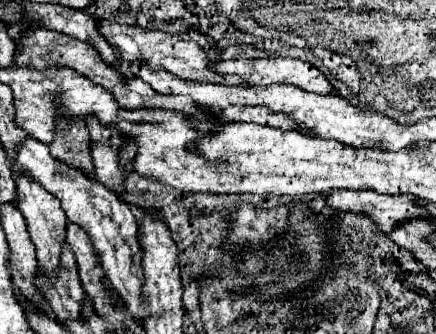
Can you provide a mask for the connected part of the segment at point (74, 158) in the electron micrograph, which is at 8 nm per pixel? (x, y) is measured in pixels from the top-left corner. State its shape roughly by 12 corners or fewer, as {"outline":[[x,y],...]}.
{"outline":[[62,119],[50,153],[92,175],[90,137],[84,121]]}

